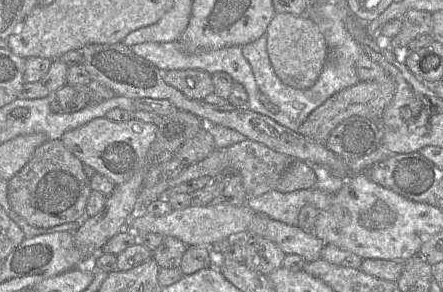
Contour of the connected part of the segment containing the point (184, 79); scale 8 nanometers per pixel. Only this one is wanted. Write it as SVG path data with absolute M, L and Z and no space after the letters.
M199 69L162 70L162 79L189 99L202 100L214 92L211 74Z

